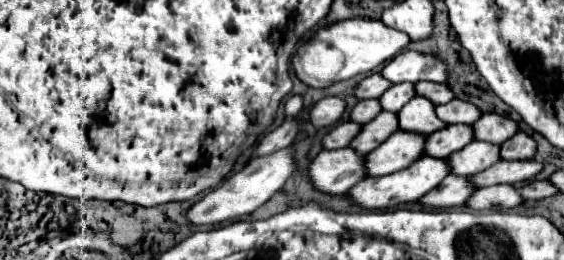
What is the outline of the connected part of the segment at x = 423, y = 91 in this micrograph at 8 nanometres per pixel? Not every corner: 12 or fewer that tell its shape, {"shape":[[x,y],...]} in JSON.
{"shape":[[415,83],[417,95],[435,105],[449,103],[453,91],[443,83]]}

